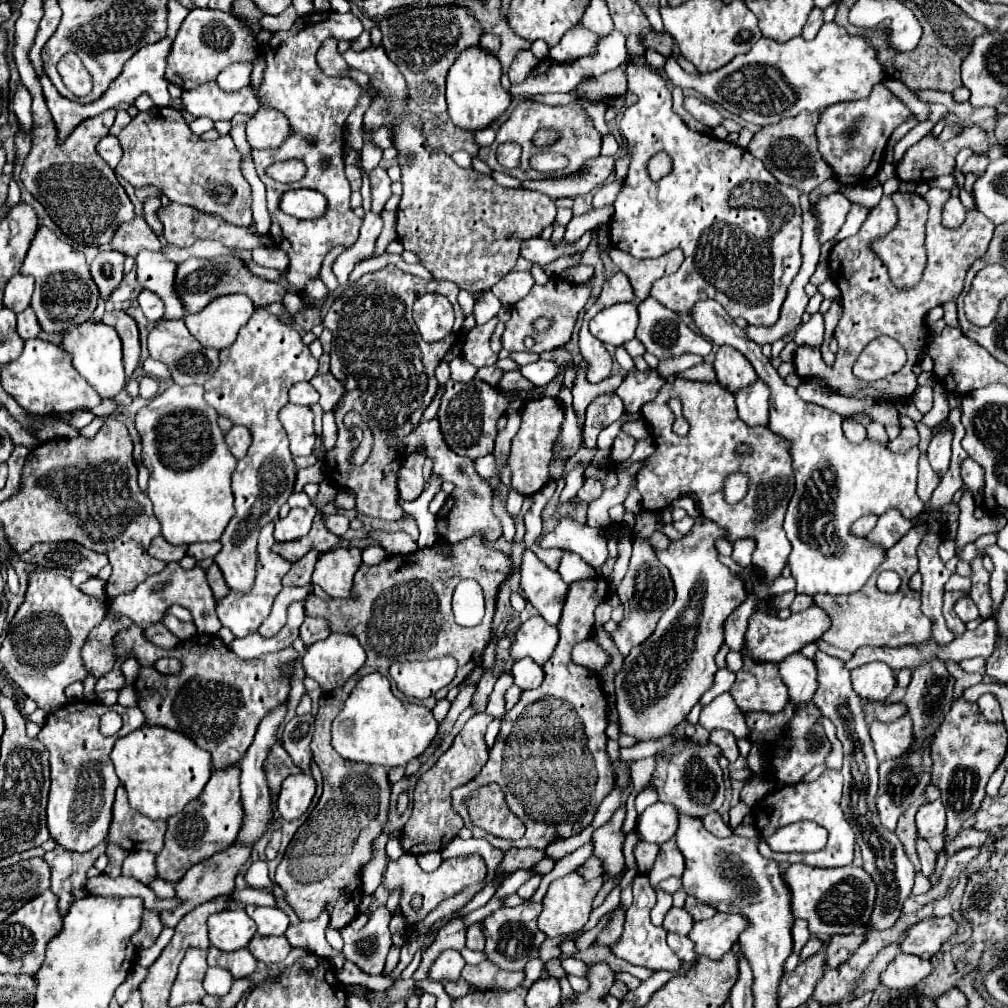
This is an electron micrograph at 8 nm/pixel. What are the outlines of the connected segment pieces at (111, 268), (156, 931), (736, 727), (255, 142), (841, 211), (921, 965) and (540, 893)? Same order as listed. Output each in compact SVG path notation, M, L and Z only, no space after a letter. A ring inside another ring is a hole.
M100 251L90 265L92 279L94 279L94 283L98 285L98 291L100 291L96 319L100 319L102 311L104 311L104 303L108 301L108 297L114 293L114 289L124 279L124 259L126 257L118 251Z
M144 909L144 915L142 915L142 925L140 929L132 935L132 943L136 949L144 949L144 947L152 947L156 937L160 935L162 931L162 923L158 921L158 913L152 909Z
M730 693L718 695L710 705L706 705L700 713L700 725L708 731L720 727L732 731L738 739L750 739L750 727L746 723L746 715L736 707Z
M260 109L258 115L246 121L246 137L252 149L278 147L288 135L290 125L280 117L278 111Z
M840 191L832 193L828 197L822 197L818 203L818 213L820 213L820 221L822 221L822 235L820 235L820 243L830 241L838 229L842 227L848 211L850 211L850 199L846 199Z
M900 953L880 975L880 979L890 989L910 989L918 985L922 979L926 979L932 973L932 969L934 967L930 961L920 959L916 955Z
M590 840L573 853L568 854L559 860L555 864L553 870L547 875L543 876L537 891L528 902L535 903L542 901L550 883L558 877L563 877L564 875L574 871L580 865L584 864L586 859L592 855L592 851L593 842Z

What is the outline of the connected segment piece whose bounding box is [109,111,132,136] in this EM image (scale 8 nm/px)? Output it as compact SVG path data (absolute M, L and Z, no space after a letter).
M118 111L115 122L109 131L110 135L118 136L122 129L131 121L130 115L126 111Z

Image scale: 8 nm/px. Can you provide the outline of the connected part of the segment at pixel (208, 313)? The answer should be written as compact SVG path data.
M226 295L214 299L206 309L196 315L186 315L188 331L206 347L226 349L230 347L238 331L248 323L254 313L254 303L246 295Z

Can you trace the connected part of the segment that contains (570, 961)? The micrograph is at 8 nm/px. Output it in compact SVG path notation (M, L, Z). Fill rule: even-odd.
M574 957L564 959L564 961L562 961L562 967L566 969L566 973L568 973L568 975L580 975L580 977L586 977L584 973L588 971L586 963L582 963L580 959L574 959Z

